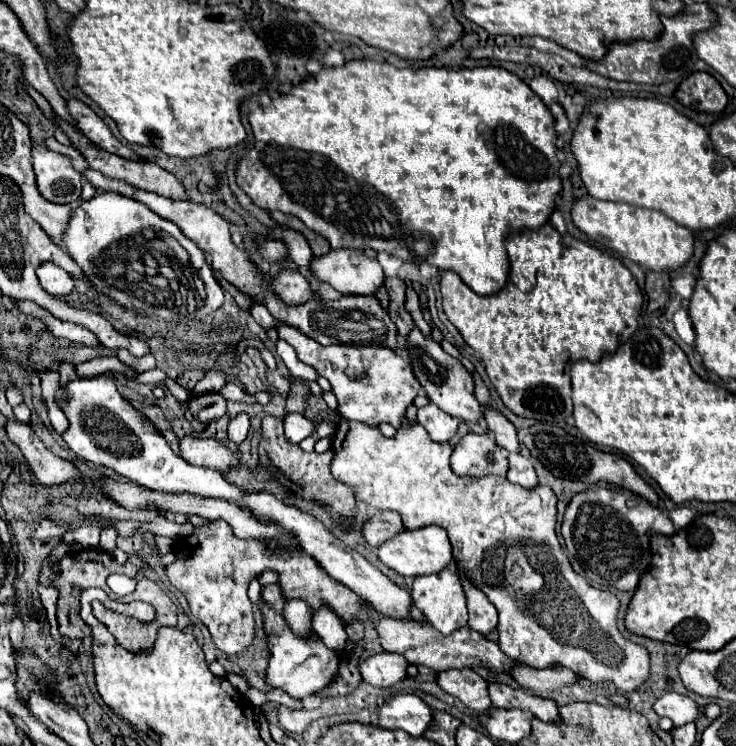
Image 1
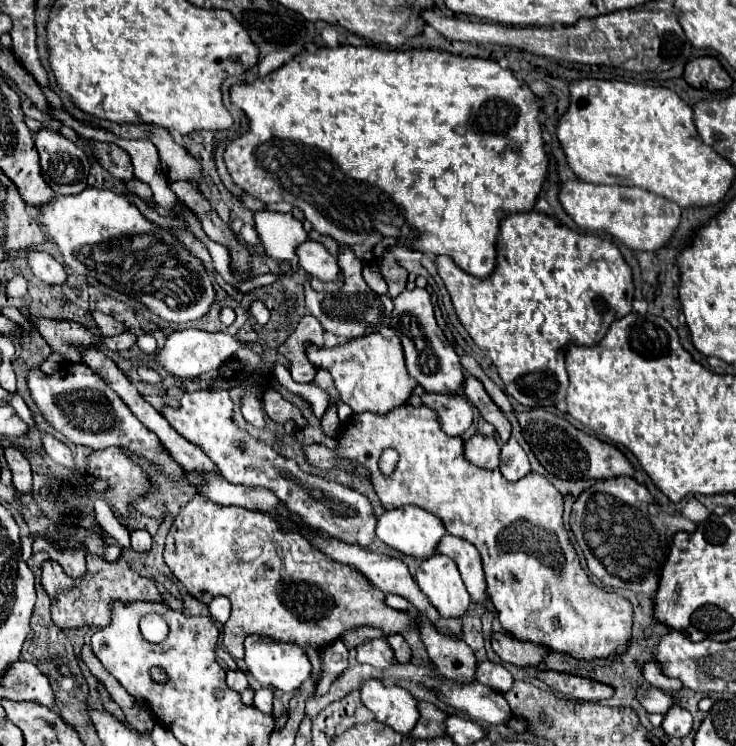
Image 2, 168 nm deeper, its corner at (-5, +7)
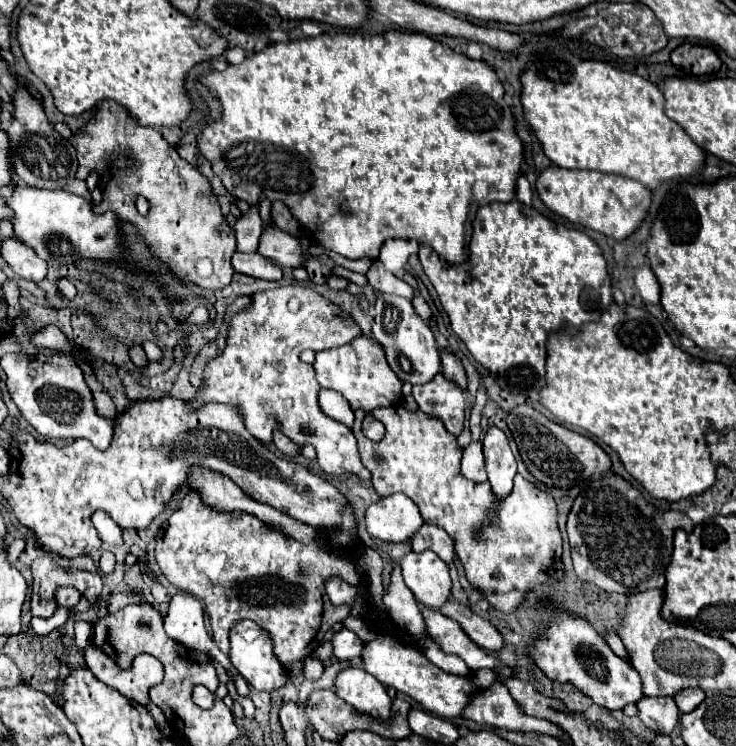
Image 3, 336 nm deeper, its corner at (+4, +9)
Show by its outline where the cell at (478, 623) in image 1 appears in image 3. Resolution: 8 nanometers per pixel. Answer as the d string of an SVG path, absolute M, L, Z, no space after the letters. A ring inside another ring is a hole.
M423 523L423 527L417 529L417 535L413 535L413 539L409 539L409 543L411 543L411 549L415 553L431 549L445 563L451 563L455 557L453 539L445 531L441 531L437 525L431 525L431 523Z

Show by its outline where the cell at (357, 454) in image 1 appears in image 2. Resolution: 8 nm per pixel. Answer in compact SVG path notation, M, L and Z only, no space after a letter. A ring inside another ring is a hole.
M408 403L386 415L352 415L342 425L342 433L336 437L338 453L342 459L358 461L370 469L374 491L384 509L390 511L402 505L416 505L432 515L438 515L450 535L462 537L478 549L486 573L490 601L498 611L502 627L514 639L568 653L578 661L610 657L620 659L632 641L632 603L614 591L600 589L584 573L562 523L560 491L538 473L528 473L512 483L502 477L500 469L486 471L470 465L462 453L462 439L446 435L434 417L436 413L426 405L412 407ZM388 447L396 449L400 455L392 475L384 475L378 467L380 455Z

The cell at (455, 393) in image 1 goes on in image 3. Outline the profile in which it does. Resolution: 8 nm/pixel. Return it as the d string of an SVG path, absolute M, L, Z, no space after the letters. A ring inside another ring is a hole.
M381 293L375 303L373 339L383 347L389 367L401 381L409 381L411 385L423 385L429 383L441 371L441 357L435 337L427 323L415 313L411 301L405 297Z

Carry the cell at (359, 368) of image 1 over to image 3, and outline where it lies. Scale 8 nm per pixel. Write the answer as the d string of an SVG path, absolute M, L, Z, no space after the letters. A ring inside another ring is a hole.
M361 335L347 345L317 351L313 369L315 369L317 383L325 389L339 391L353 409L363 409L365 413L369 413L377 407L397 405L402 399L403 382L397 379L397 375L385 363L383 349L379 343L373 341L373 337Z

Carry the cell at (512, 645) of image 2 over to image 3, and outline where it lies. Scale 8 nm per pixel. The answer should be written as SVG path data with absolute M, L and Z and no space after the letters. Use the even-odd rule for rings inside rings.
M449 599L445 605L441 605L441 613L453 621L457 621L463 631L469 635L469 639L473 643L477 643L479 647L487 649L487 651L497 651L503 645L503 637L499 635L499 631L485 619L481 619L477 613L473 613L467 605L461 605L459 611L455 611L455 599Z

